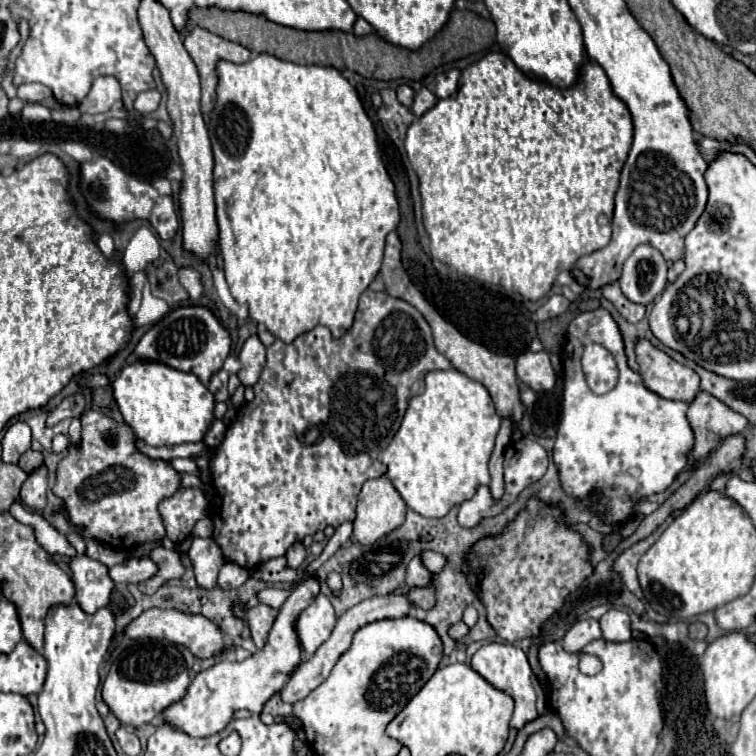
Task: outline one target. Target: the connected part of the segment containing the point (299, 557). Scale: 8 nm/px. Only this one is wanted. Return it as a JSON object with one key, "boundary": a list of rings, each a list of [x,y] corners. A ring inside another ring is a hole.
{"boundary":[[[302,543],[292,545],[292,547],[288,549],[288,553],[286,553],[288,565],[290,565],[292,569],[300,569],[300,567],[302,567],[302,563],[306,561],[306,555],[308,555],[308,551],[304,549],[304,545],[302,545]]]}

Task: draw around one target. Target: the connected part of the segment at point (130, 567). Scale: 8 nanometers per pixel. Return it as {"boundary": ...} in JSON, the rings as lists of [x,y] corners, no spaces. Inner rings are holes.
{"boundary":[[[140,557],[140,559],[128,559],[120,565],[114,565],[108,569],[108,575],[112,577],[112,581],[130,585],[130,583],[140,583],[148,577],[152,577],[156,573],[156,565],[148,559],[148,557]]]}

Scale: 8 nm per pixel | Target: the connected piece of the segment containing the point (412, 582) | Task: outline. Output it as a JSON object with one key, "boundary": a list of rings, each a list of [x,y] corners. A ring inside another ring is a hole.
{"boundary":[[[414,557],[406,569],[406,585],[408,587],[426,587],[430,573],[422,567],[420,557]]]}

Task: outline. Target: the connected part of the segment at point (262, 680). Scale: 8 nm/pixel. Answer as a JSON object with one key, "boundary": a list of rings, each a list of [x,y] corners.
{"boundary":[[[318,575],[302,581],[286,599],[286,603],[280,607],[280,613],[274,621],[266,647],[244,661],[234,661],[234,663],[220,661],[216,665],[206,667],[206,671],[200,671],[190,683],[184,699],[164,709],[162,723],[168,721],[168,725],[176,725],[176,729],[188,733],[190,737],[212,737],[232,721],[234,711],[248,709],[250,713],[260,713],[262,707],[288,683],[288,673],[302,659],[302,649],[298,643],[294,621],[298,613],[316,599],[318,593],[320,593]]]}

